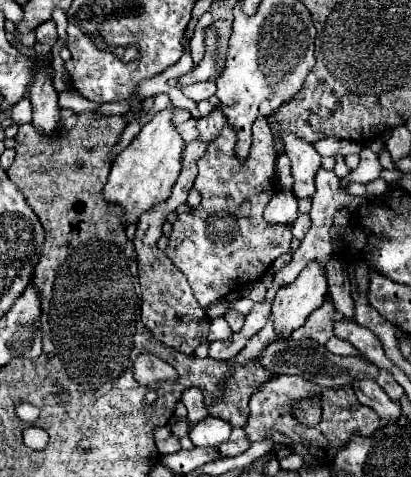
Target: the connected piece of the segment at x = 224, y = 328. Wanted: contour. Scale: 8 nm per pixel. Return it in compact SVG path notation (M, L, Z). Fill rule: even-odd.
M224 317L210 321L210 341L230 341L232 335L234 333Z

